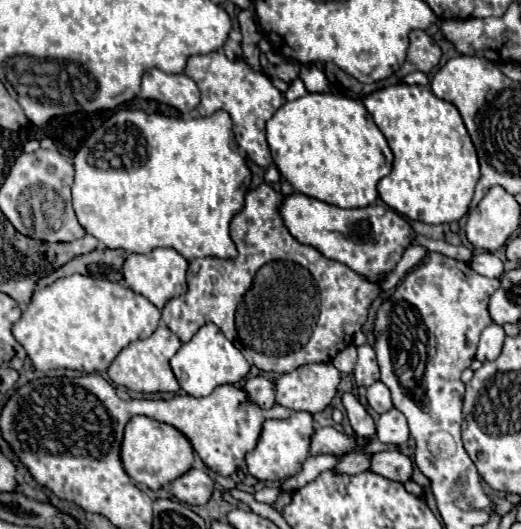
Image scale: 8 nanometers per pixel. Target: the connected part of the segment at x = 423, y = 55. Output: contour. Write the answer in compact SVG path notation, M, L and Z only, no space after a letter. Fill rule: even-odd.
M420 29L412 31L404 69L430 73L438 65L438 61L440 61L440 47L434 43L434 39L426 31L420 31Z

